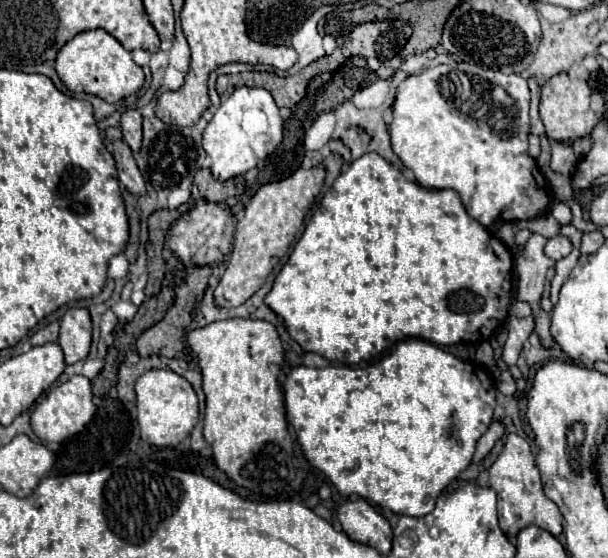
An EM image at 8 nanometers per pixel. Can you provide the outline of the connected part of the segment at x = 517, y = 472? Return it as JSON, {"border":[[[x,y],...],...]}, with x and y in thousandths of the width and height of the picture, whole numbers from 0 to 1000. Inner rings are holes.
{"border":[[[836,778],[829,806],[816,821],[816,828],[803,839],[799,849],[803,849],[799,871],[806,871],[819,885],[819,932],[829,957],[849,961],[855,950],[875,939],[901,950],[914,964],[924,957],[924,921],[918,907],[895,889],[888,846],[882,839],[872,796],[862,785],[855,785],[852,778]]]}

